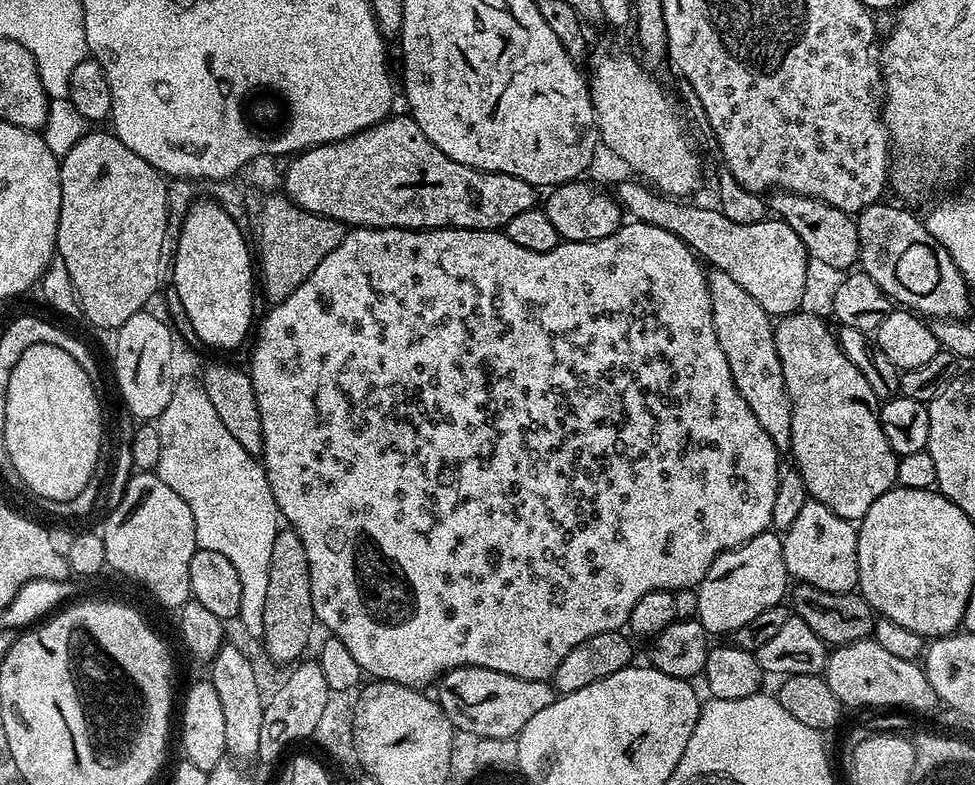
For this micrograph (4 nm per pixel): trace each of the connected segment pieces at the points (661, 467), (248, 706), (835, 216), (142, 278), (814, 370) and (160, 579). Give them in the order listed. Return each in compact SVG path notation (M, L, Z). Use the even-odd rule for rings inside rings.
M624 222L624 223L621 223L621 226L620 226L620 229L619 229L619 230L618 230L618 231L616 231L616 232L615 232L615 233L614 233L614 234L610 234L610 235L609 235L609 236L607 236L607 237L606 237L606 238L598 238L598 239L597 239L597 240L569 240L569 241L567 241L567 242L562 242L562 243L561 243L561 244L559 244L559 245L558 245L558 246L557 246L557 248L555 248L555 249L554 249L554 250L546 250L546 251L545 251L545 252L539 252L539 251L538 251L538 250L525 250L525 249L524 249L524 247L523 247L523 246L517 246L517 244L516 244L516 243L515 243L515 242L510 242L510 238L509 238L509 237L508 237L508 236L505 236L505 235L504 235L504 233L503 233L503 231L500 231L500 230L489 230L489 229L487 229L487 228L425 228L425 229L423 229L423 230L421 230L421 229L419 229L419 228L357 228L357 227L353 227L353 228L352 228L352 229L351 229L351 230L348 230L348 231L345 231L345 233L344 233L344 237L343 237L343 238L342 238L342 242L341 242L341 243L340 243L340 244L339 244L339 245L338 245L338 246L334 246L334 250L330 250L330 254L326 254L326 258L322 258L322 262L318 262L318 266L317 266L317 268L316 268L316 269L315 269L315 270L314 270L314 274L310 274L310 278L309 278L309 279L308 279L308 280L307 280L307 281L306 281L306 282L302 282L302 286L298 286L298 290L294 290L294 294L290 294L290 298L286 298L286 299L285 299L285 300L283 300L283 301L282 301L282 303L281 303L281 304L272 304L272 305L271 305L271 307L269 307L269 309L270 309L270 310L269 310L269 312L268 312L268 313L266 313L266 314L265 314L265 316L264 316L264 321L262 321L262 322L261 322L261 324L260 324L260 321L259 321L259 324L258 324L258 331L257 331L257 332L256 332L256 333L255 333L255 336L256 336L256 335L257 335L257 336L256 336L256 345L254 345L254 346L253 346L253 348L252 348L252 368L251 368L251 367L250 367L250 375L251 375L251 377L252 377L252 385L253 385L253 386L254 386L254 394L255 394L255 395L256 395L256 401L257 401L257 402L258 402L258 414L259 414L259 415L260 415L260 418L261 418L261 420L262 420L262 438L263 438L263 439L264 439L264 450L263 450L263 453L262 453L262 463L263 463L263 466L264 466L264 473L265 473L265 474L267 474L267 475L268 475L268 481L269 481L269 482L270 482L270 490L271 490L271 491L272 491L272 493L273 493L273 494L274 494L274 502L275 502L275 503L276 503L276 505L278 505L278 506L279 506L279 508L280 508L280 515L281 515L281 517L283 517L283 519L284 519L284 520L285 520L285 521L287 521L287 523L288 523L288 524L289 524L289 525L290 525L290 527L291 527L291 529L292 529L292 531L294 531L294 532L296 532L296 533L297 533L297 534L298 534L298 538L302 538L302 546L304 546L304 547L305 547L305 548L306 548L306 558L307 558L307 559L308 559L308 565L309 565L309 566L310 566L310 598L311 598L311 599L312 599L312 605L313 605L313 606L314 606L314 614L315 614L315 615L316 615L316 619L317 619L317 621L318 621L318 624L319 624L319 627L321 627L321 626L322 626L322 627L324 627L324 628L329 628L329 629L328 629L328 630L327 630L327 631L328 631L328 632L329 632L329 633L331 633L331 635L333 635L333 636L336 636L336 637L337 637L337 638L339 638L339 640L340 640L340 641L341 641L341 642L343 642L343 643L344 643L344 644L345 644L345 645L346 645L346 650L350 650L350 654L354 654L354 662L358 662L358 666L359 666L359 667L360 667L360 670L361 670L361 673L364 673L364 674L367 674L367 675L368 675L368 672L369 672L369 674L370 674L370 675L369 675L369 677L372 677L372 678L375 678L375 679L378 679L378 680L389 680L389 681L390 681L390 682L394 682L394 683L395 683L395 684L406 684L406 685L409 685L409 686L425 686L425 685L424 685L424 684L428 684L428 683L429 683L429 684L428 684L428 685L431 685L431 684L432 684L432 683L433 683L433 681L435 681L435 680L436 680L436 679L437 679L437 677L439 677L439 676L440 676L440 675L441 675L441 674L443 674L443 673L446 673L446 672L449 672L449 671L450 671L450 669L451 669L451 668L464 668L464 667L465 667L465 666L467 666L467 664L469 664L469 665L470 665L470 666L478 666L478 667L479 667L479 668L489 668L489 669L490 669L490 670L498 670L498 671L499 671L499 672L501 672L501 673L502 673L502 674L510 674L510 675L511 675L511 676L513 676L513 677L514 677L514 678L526 678L526 679L527 679L527 680L548 680L548 679L549 679L549 678L551 678L551 677L552 677L552 675L554 675L554 674L555 674L555 672L556 672L556 671L557 671L557 670L558 670L558 666L559 666L559 665L560 665L560 663L561 663L561 662L562 662L562 658L566 658L566 654L570 654L570 650L574 650L574 646L578 646L578 642L586 642L586 638L594 638L594 634L606 634L606 633L607 633L607 632L618 632L618 631L621 631L621 629L623 629L623 628L624 628L624 627L625 627L625 625L627 625L627 622L628 622L628 619L629 619L629 618L630 618L630 610L634 610L634 606L638 606L638 598L642 598L642 597L643 597L643 596L645 596L645 595L646 595L646 594L650 594L650 593L651 593L651 592L653 592L653 591L654 591L654 590L662 590L662 591L663 591L663 592L667 592L667 591L669 591L669 590L679 590L679 589L695 589L695 588L696 588L696 587L697 587L697 586L699 586L699 584L700 584L700 583L701 583L701 582L702 582L702 578L703 578L703 577L704 577L704 575L705 575L705 574L706 574L706 570L710 570L710 566L711 566L711 565L712 565L712 563L713 563L713 562L714 562L714 558L718 558L718 554L719 554L719 553L720 553L720 552L725 552L725 551L726 551L726 550L730 550L730 549L731 549L731 548L737 548L737 547L738 547L738 546L742 546L742 545L743 545L743 544L745 544L745 543L746 543L746 541L747 541L747 540L749 540L749 539L750 539L750 538L754 538L754 537L755 537L755 536L757 536L757 535L758 535L758 534L762 534L762 533L763 533L763 532L766 532L766 531L769 531L769 528L770 528L770 525L771 525L771 522L772 522L772 515L773 515L773 514L774 514L774 494L775 494L775 493L776 493L776 491L777 491L777 490L778 490L778 482L779 482L779 481L780 481L780 473L781 473L781 471L782 471L782 465L780 465L780 460L782 460L782 456L781 456L781 453L779 453L779 452L777 452L777 450L776 450L776 447L775 447L775 446L774 446L774 442L770 442L770 434L766 434L766 430L762 430L762 425L761 425L761 423L759 423L759 422L758 422L758 418L754 418L754 413L753 413L753 412L751 412L751 411L750 411L750 406L746 406L746 398L742 398L742 394L738 394L738 386L734 386L734 378L733 378L733 377L732 377L732 375L731 375L731 374L730 374L730 362L726 362L726 354L722 354L722 346L718 346L718 334L714 334L714 314L713 314L713 313L712 313L712 299L711 299L711 298L710 298L710 290L709 290L709 289L708 289L708 272L707 272L707 271L706 271L706 268L705 268L705 265L704 265L704 264L703 264L703 263L702 263L702 260L701 260L701 257L699 257L699 256L697 256L697 255L696 255L696 253L695 253L695 252L693 252L693 251L692 251L692 249L691 249L691 248L689 248L689 247L688 247L688 244L687 244L687 243L686 243L686 242L682 242L682 241L681 241L681 240L679 240L679 239L678 239L678 238L677 238L677 237L676 237L676 236L675 236L675 235L674 235L674 234L670 234L670 230L662 230L662 229L661 229L661 228L659 228L659 227L658 227L658 226L650 226L650 225L649 225L649 224L641 224L641 223L639 223L639 222Z
M232 642L225 643L218 654L210 661L210 679L214 690L218 690L218 702L222 702L222 718L226 722L225 753L237 761L248 760L260 750L262 718L264 717L265 697L260 697L260 680L252 660Z
M780 192L773 195L770 208L779 219L786 221L792 227L794 234L798 234L798 238L802 238L802 246L806 246L809 257L815 263L817 260L828 268L844 268L843 270L857 267L860 259L858 226L849 213L838 210L818 198L799 196L793 192Z
M89 130L80 141L73 146L70 154L66 154L60 160L60 185L62 186L62 206L58 218L58 234L56 235L56 255L66 262L66 270L70 273L70 282L76 291L79 311L96 328L111 328L117 330L132 314L138 314L144 310L144 304L160 287L160 275L162 269L158 264L161 257L161 243L163 232L167 224L167 184L168 180L146 158L138 158L130 146L126 146L111 131L96 132Z
M807 310L791 312L789 316L783 317L775 325L775 329L778 358L782 362L782 374L786 378L786 390L792 403L792 417L790 418L792 446L790 456L796 459L796 464L794 464L795 471L800 473L802 482L806 486L811 499L830 506L830 510L834 510L834 514L838 514L838 518L846 518L853 522L859 522L863 520L866 510L870 510L870 506L874 506L876 499L882 494L886 494L896 484L896 462L898 457L893 452L890 442L886 442L886 434L882 434L880 410L874 390L870 390L870 382L866 382L866 378L862 378L862 370L858 370L858 366L854 366L854 362L850 362L850 358L846 358L846 354L840 349L837 333L834 331L834 328L832 332L831 326L822 317L815 316L814 313L807 312Z
M137 471L136 476L128 480L116 509L108 516L108 521L102 527L104 545L106 546L106 565L132 580L137 580L158 603L164 608L179 608L192 599L190 590L190 558L194 558L197 550L196 527L194 526L194 514L190 514L190 506L162 482L155 471Z

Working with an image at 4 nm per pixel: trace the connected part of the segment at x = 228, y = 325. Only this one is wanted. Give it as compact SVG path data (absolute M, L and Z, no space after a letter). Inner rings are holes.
M197 199L182 222L176 260L170 269L170 284L177 288L201 345L236 348L254 328L254 256L248 253L248 244L244 241L246 232L236 225L234 218L214 199L205 199Z

